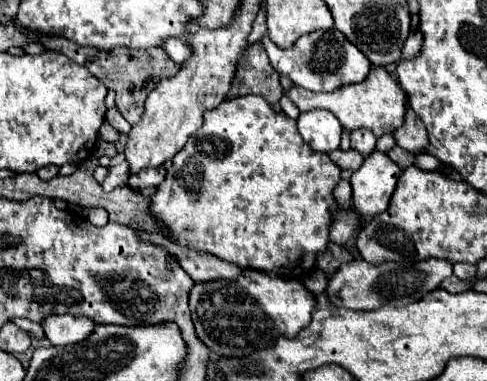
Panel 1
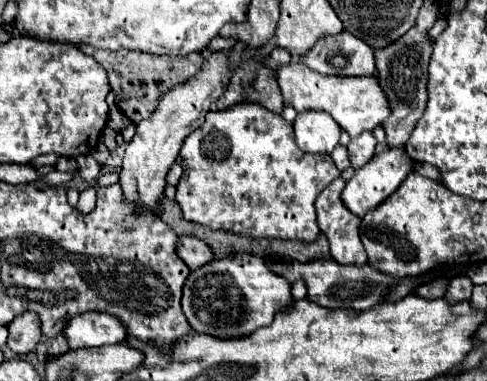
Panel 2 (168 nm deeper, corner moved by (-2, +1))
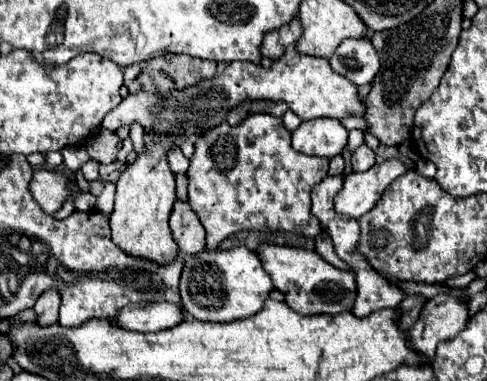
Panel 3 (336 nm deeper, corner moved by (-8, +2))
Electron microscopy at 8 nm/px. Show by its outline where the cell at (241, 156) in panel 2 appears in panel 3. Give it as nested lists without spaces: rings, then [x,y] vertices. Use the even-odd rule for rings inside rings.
[[[252,114],[244,118],[238,126],[230,126],[226,120],[212,128],[212,132],[204,132],[194,144],[194,154],[190,158],[188,168],[188,198],[192,210],[196,210],[198,220],[206,228],[206,242],[210,250],[230,234],[240,230],[260,230],[260,232],[296,232],[308,238],[318,238],[322,234],[322,226],[310,210],[310,192],[320,180],[328,176],[328,162],[318,156],[304,156],[296,152],[290,144],[290,132],[282,124],[282,118],[268,114]]]

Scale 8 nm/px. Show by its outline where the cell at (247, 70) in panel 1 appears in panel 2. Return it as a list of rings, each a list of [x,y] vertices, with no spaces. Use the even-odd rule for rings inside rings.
[[[260,57],[244,59],[228,83],[226,93],[218,99],[218,109],[228,109],[238,103],[258,103],[272,113],[282,113],[282,95],[274,77]]]

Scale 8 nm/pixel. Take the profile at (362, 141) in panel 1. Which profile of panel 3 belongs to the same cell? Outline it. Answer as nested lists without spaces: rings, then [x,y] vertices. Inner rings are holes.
[[[362,144],[362,146],[358,146],[354,152],[352,152],[352,168],[354,168],[354,172],[364,172],[364,170],[368,170],[370,166],[374,166],[374,152],[366,146],[366,144]]]

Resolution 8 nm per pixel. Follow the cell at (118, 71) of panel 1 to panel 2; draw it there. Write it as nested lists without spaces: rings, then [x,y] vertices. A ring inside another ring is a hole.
[[[82,49],[84,53],[92,53],[92,57],[104,65],[108,71],[108,79],[112,91],[116,95],[118,109],[132,121],[142,121],[152,115],[158,105],[158,99],[170,91],[174,85],[186,83],[190,77],[202,71],[204,57],[200,53],[190,53],[186,57],[158,57],[150,53],[130,53],[130,51],[102,51],[102,49]]]

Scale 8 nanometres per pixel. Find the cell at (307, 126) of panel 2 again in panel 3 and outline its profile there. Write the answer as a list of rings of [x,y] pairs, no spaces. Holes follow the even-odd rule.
[[[332,118],[302,122],[292,132],[292,148],[310,156],[332,158],[344,150],[346,140],[348,130]]]

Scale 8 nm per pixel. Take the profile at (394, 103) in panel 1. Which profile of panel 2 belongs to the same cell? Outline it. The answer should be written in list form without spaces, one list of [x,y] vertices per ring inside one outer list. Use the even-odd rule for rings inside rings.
[[[290,61],[288,65],[280,65],[276,69],[276,81],[282,89],[286,105],[292,105],[298,113],[326,111],[344,131],[350,133],[350,137],[358,137],[362,131],[372,131],[390,115],[390,109],[386,107],[386,95],[382,93],[376,77],[320,75],[302,61]]]

